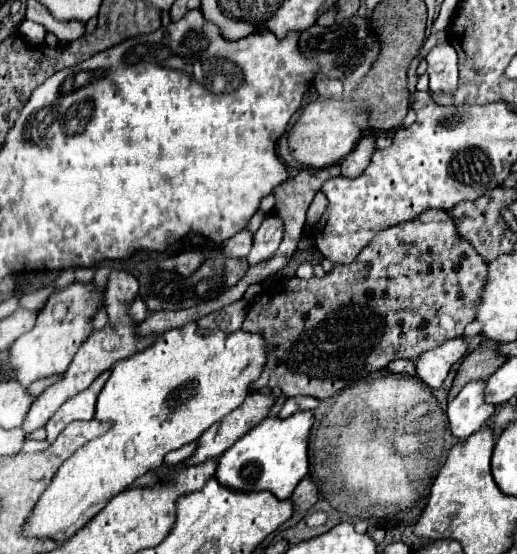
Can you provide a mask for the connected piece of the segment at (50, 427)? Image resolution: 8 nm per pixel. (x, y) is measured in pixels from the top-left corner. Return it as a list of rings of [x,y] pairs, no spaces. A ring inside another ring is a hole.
[[[106,370],[104,374],[100,374],[86,390],[78,392],[76,396],[68,398],[50,418],[50,422],[46,424],[46,432],[48,432],[48,440],[54,442],[56,436],[70,424],[76,420],[92,420],[94,418],[94,406],[96,406],[96,398],[104,386],[104,382],[108,380],[110,370]]]

